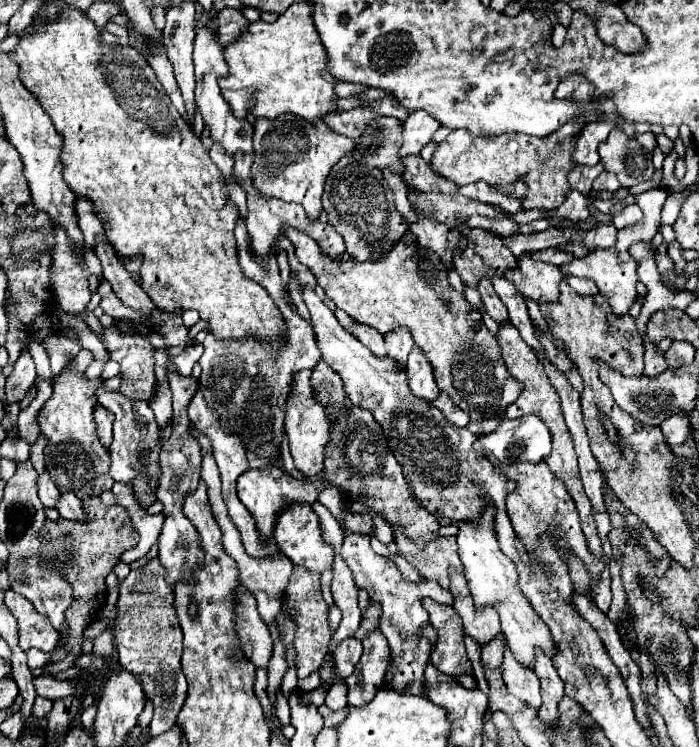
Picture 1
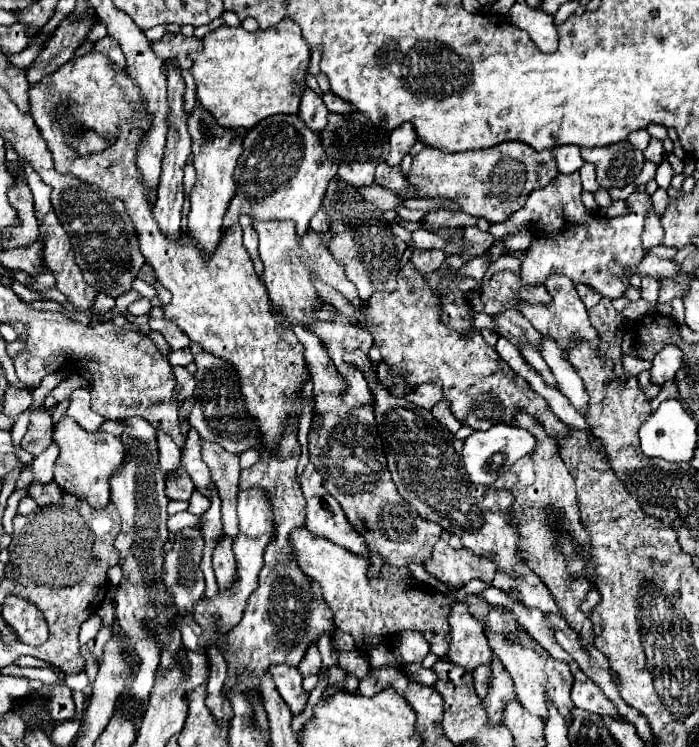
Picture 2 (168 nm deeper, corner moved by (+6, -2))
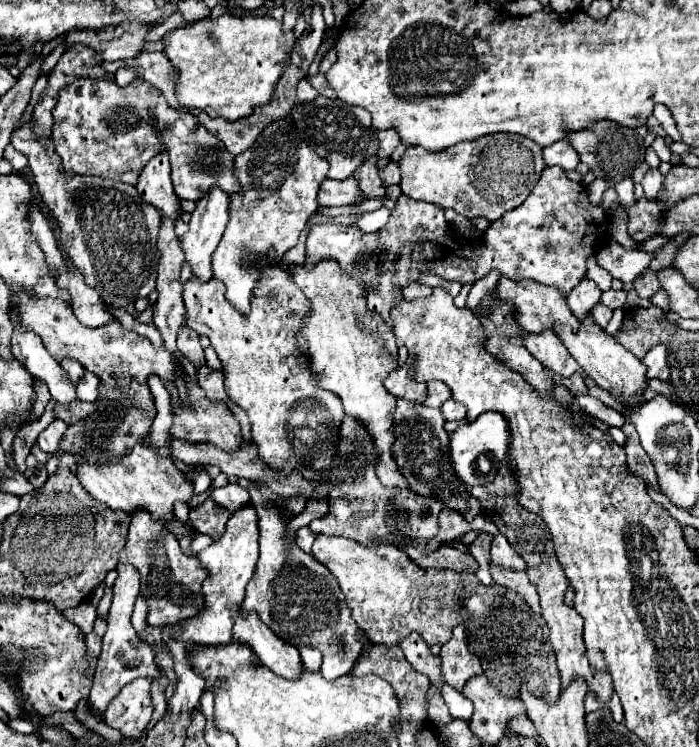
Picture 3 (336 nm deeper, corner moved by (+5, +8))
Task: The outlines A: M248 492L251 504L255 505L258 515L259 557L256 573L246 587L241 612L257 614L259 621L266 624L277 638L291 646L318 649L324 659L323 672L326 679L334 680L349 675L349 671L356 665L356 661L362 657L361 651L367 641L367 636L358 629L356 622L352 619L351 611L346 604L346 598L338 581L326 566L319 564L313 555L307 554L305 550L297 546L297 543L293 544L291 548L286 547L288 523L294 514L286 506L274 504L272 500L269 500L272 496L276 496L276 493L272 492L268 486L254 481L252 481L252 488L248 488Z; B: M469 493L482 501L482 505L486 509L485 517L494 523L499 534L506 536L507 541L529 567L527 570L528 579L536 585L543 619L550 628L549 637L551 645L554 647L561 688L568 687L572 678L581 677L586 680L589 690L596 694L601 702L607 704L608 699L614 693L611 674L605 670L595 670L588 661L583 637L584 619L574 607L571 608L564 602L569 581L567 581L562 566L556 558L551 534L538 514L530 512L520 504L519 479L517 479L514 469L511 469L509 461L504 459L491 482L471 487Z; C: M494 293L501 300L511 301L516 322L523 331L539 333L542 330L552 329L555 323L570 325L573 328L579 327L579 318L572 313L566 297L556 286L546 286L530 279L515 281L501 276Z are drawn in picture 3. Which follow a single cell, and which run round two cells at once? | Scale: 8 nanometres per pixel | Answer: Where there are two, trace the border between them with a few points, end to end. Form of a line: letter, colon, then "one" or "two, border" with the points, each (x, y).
A: one
B: one
C: one

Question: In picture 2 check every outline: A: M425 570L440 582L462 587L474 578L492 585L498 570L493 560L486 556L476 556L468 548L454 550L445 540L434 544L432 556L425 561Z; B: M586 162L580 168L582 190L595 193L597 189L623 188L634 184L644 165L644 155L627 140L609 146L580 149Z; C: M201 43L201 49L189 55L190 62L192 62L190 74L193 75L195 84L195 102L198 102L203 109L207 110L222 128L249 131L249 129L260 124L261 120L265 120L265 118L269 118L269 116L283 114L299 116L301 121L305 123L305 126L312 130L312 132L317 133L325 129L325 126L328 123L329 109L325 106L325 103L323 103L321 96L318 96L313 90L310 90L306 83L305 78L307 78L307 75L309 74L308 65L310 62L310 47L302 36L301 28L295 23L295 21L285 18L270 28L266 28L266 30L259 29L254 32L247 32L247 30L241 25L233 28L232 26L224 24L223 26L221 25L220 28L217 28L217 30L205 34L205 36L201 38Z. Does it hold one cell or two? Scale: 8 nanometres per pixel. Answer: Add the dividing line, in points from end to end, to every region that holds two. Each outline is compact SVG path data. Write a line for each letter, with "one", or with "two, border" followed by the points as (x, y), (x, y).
A: one
B: two, border (586, 163), (589, 162), (594, 167), (595, 179), (600, 186)
C: two, border (307, 86), (300, 95), (298, 112), (295, 114)

